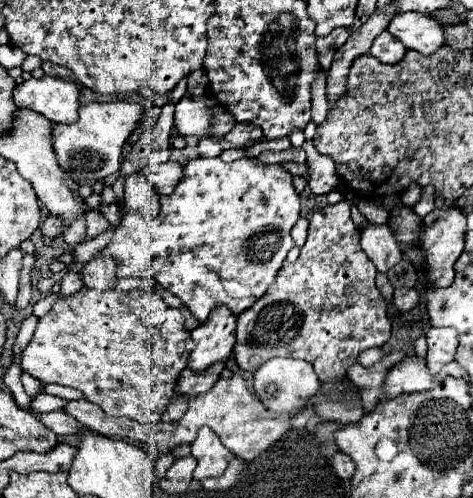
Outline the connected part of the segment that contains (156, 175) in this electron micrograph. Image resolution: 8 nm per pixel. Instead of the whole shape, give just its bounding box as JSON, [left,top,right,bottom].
[147,161,183,195]

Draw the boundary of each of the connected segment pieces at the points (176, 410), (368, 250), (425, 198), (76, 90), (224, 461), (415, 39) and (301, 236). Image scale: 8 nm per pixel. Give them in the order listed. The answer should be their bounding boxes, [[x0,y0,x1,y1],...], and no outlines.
[[162,396,189,422],[361,225,403,273],[415,185,435,218],[13,77,81,123],[191,427,235,479],[387,13,445,55],[291,217,307,247]]

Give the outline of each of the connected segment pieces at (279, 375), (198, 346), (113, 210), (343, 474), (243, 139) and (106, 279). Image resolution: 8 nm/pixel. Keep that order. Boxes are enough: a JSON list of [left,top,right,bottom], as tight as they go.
[[253,357,321,413],[187,307,235,371],[97,203,121,225],[331,453,355,479],[227,123,263,147],[83,255,117,291]]

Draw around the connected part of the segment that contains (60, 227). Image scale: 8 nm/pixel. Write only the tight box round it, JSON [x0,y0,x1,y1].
[41,215,65,237]

